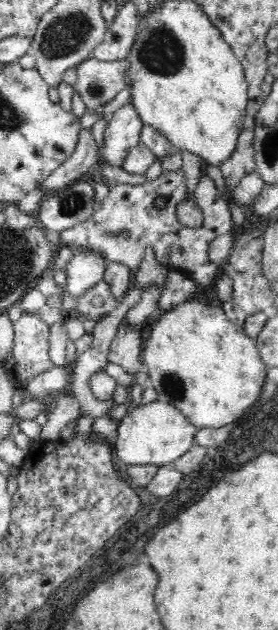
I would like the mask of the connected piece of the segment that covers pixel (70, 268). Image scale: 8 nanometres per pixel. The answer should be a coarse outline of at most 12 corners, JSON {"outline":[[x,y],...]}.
{"outline":[[75,249],[64,269],[64,288],[79,299],[103,279],[107,259]]}

